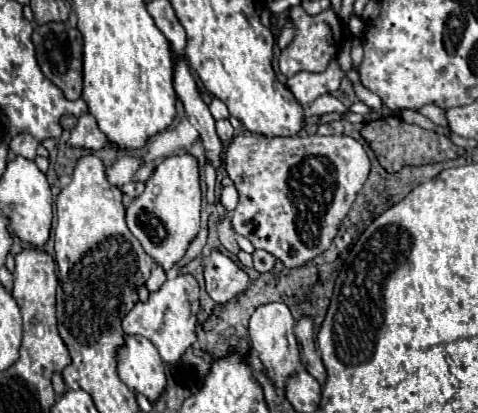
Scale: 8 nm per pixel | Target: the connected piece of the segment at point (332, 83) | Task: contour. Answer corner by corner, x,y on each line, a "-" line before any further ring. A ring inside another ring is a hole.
336,56
330,60
326,70
322,72
298,72
292,78
288,78
288,88
296,96
296,100
306,106
314,102
322,94
334,94
340,88
340,80
344,78
344,72
338,66

